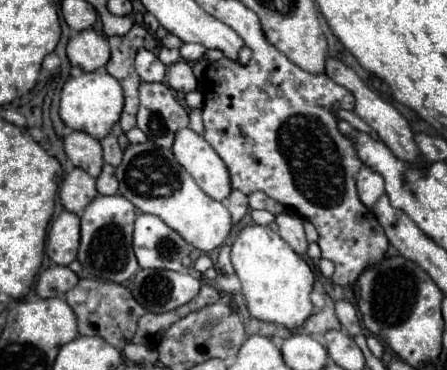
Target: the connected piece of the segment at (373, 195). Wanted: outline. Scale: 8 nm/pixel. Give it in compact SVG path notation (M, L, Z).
M362 167L360 173L358 173L356 183L358 183L358 197L368 209L384 195L384 181L372 169Z

